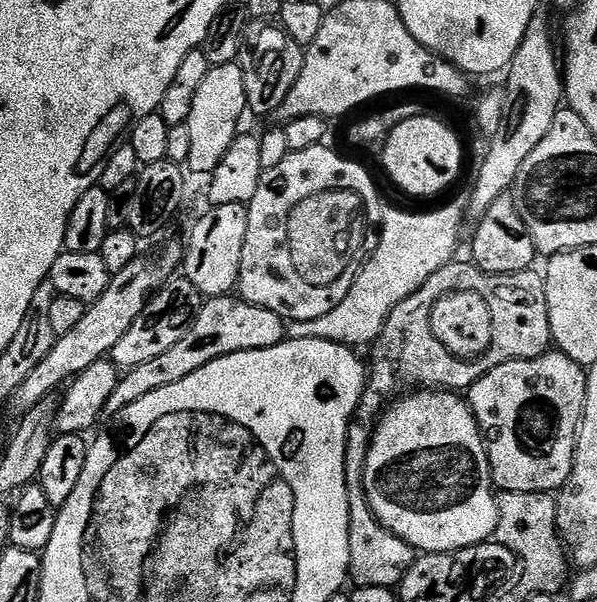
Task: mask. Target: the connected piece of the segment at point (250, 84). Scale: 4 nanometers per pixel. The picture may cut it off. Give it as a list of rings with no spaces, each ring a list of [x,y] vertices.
[[[282,27],[263,28],[255,36],[255,45],[248,47],[241,56],[241,67],[247,91],[250,115],[272,116],[278,113],[281,102],[293,90],[303,65],[304,45],[299,44]]]

